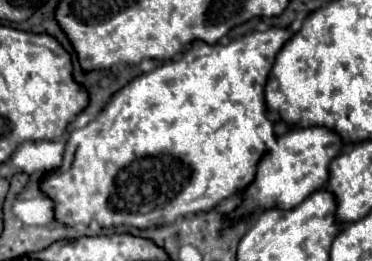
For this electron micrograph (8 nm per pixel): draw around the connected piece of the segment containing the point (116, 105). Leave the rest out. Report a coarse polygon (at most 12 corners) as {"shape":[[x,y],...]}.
{"shape":[[288,28],[194,42],[70,132],[56,222],[152,228],[276,146]]}

